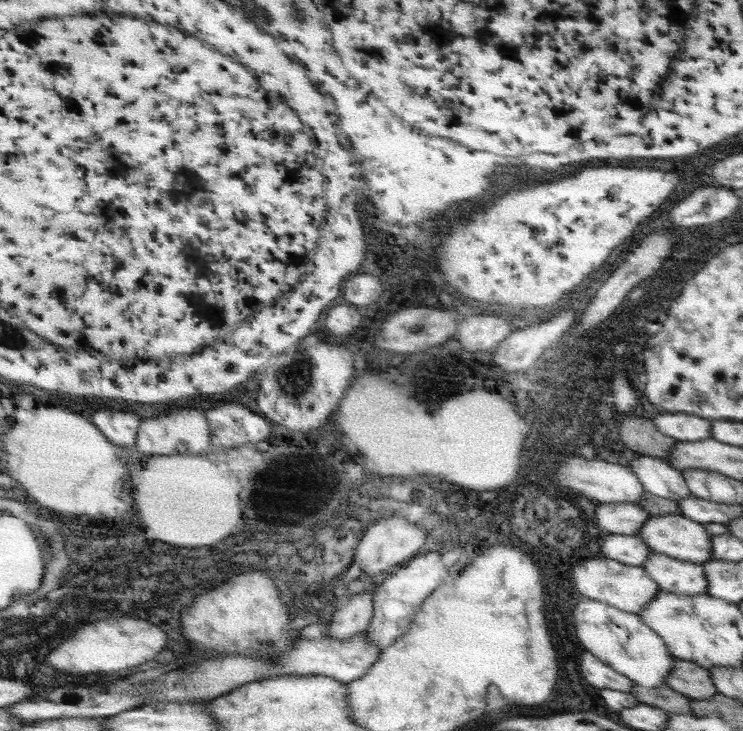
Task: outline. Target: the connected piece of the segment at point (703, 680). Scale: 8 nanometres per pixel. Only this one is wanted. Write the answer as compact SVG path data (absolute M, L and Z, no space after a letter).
M671 658L671 662L673 666L669 668L663 684L669 686L673 692L683 694L685 698L693 698L693 700L711 698L717 692L705 668L697 666L695 662L677 660L677 658Z

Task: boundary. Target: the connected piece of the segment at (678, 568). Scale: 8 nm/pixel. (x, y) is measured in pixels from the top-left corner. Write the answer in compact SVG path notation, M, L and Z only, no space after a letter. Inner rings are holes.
M647 552L645 562L639 566L649 574L649 578L659 586L659 590L679 594L679 596L695 596L703 594L707 588L707 580L703 568L689 562L679 562L657 552Z

